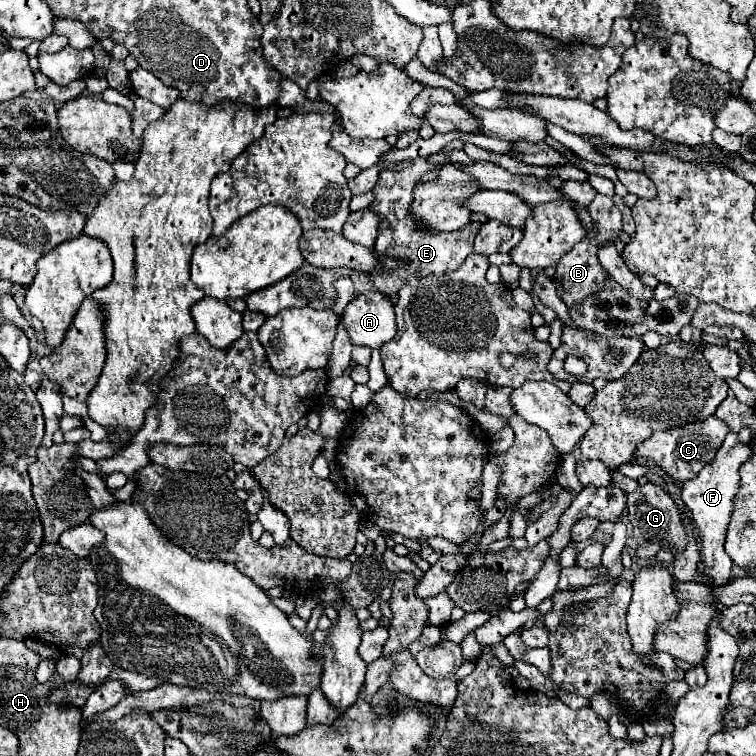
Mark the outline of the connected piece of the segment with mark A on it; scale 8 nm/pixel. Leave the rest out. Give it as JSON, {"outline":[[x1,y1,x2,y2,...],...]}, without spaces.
{"outline":[[364,292,356,296,342,312,342,324,348,338,356,346,380,348,396,336,394,306,380,292]]}

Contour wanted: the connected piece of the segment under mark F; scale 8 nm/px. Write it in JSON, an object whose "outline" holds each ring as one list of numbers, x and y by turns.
{"outline":[[728,432,726,440,718,448,714,460,694,478,686,482,676,482,674,484,682,492,684,504,690,508,694,522,698,524,698,530,702,534,702,562,706,564,706,572,712,578,712,584,726,584,730,580,730,570,732,570,732,560,724,552,724,540,726,540,726,530,730,524,730,516,734,510,734,496,738,494,740,488,740,466,750,458,752,448,750,444,740,444,738,442,738,432]]}

